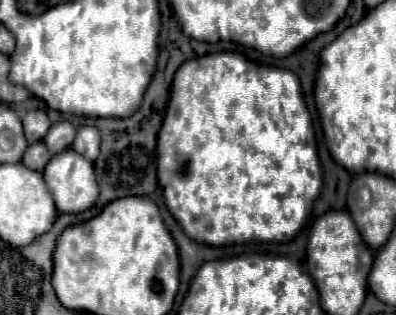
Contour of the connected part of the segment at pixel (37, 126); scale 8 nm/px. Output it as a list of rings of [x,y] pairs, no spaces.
[[[31,110],[23,118],[23,128],[25,128],[25,138],[29,144],[41,142],[49,130],[51,122],[43,110]]]

